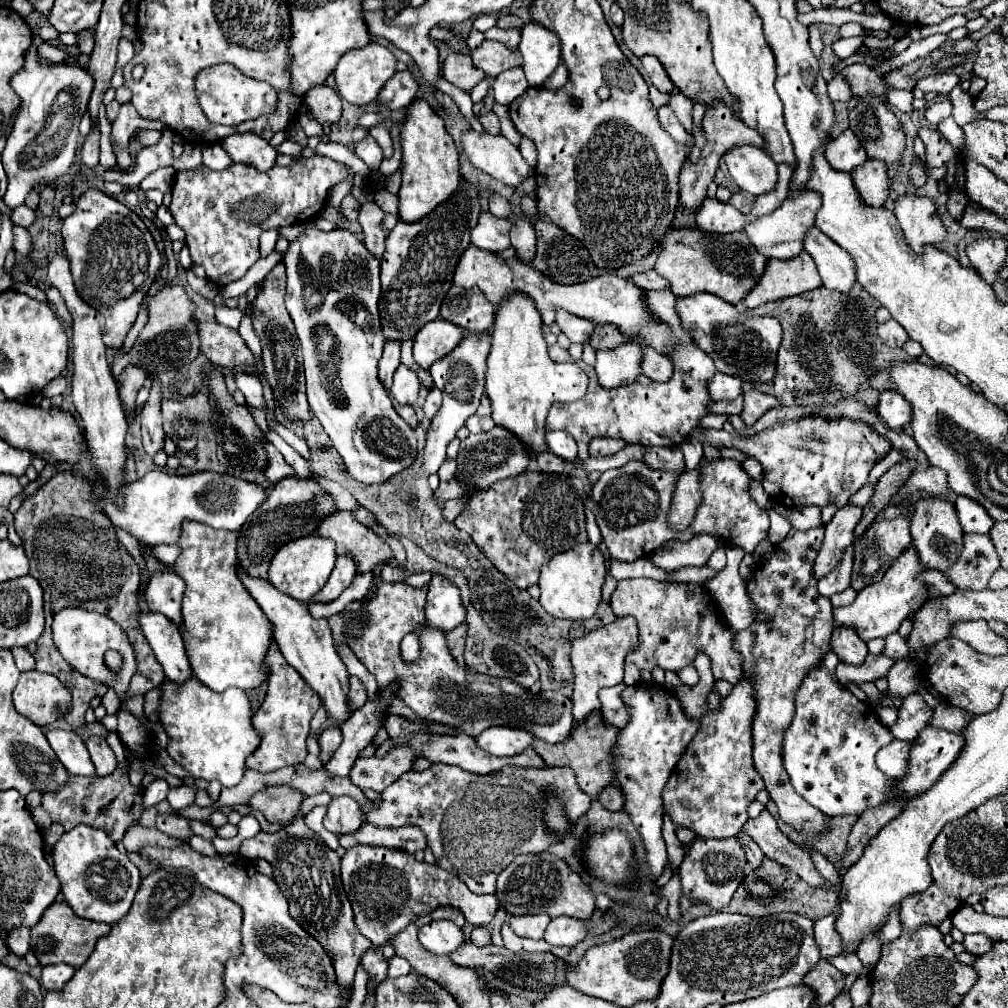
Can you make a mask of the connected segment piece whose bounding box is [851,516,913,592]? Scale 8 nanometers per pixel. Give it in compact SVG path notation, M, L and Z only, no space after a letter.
M899 516L893 520L881 520L881 522L873 522L867 532L859 538L855 538L853 548L855 548L855 566L853 566L853 576L851 576L851 586L859 592L865 586L879 582L883 578L883 574L887 572L887 568L895 562L895 558L911 546L911 516Z

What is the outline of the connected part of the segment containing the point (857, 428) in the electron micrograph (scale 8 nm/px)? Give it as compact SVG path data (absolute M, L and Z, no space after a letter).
M803 418L799 422L777 424L775 428L745 438L725 430L703 430L703 434L703 444L715 448L723 448L723 444L727 444L759 460L765 474L765 492L777 500L777 504L785 506L813 504L823 508L831 502L835 508L843 508L849 496L867 482L871 468L891 450L889 440L879 436L869 424L847 418Z

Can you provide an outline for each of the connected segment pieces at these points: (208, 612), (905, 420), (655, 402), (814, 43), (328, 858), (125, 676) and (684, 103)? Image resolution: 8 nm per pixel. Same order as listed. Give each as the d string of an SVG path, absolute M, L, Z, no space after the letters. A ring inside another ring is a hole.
M185 522L179 546L183 552L175 562L175 572L187 584L179 628L193 674L213 692L223 692L229 686L245 692L259 688L269 674L267 652L275 636L271 622L235 574L237 534L199 522Z
M887 390L881 394L877 410L883 422L893 430L899 430L911 424L911 404L907 404L907 400L903 400L903 396L895 390Z
M669 290L647 292L647 302L655 316L667 322L679 336L679 346L671 352L675 374L669 382L651 382L649 386L619 386L603 388L597 384L593 368L581 366L589 376L589 392L571 404L553 404L547 416L547 430L569 432L579 444L579 458L589 458L589 442L597 436L623 438L625 442L639 442L643 446L679 446L689 438L691 430L699 426L701 418L709 416L711 396L707 392L707 380L715 374L713 360L705 356L701 348L695 346L691 334L681 328L681 320L675 312L677 296Z
M817 24L809 26L809 34L811 34L811 40L809 40L809 44L811 44L811 50L813 50L813 54L819 58L821 50L823 50L823 40L821 40L821 30L817 28Z
M301 816L293 824L273 834L259 832L253 838L243 840L239 854L249 860L251 856L269 860L269 864L273 866L273 878L289 900L291 916L299 918L299 924L313 938L317 938L323 944L323 948L331 954L337 972L337 982L341 986L351 986L355 978L355 968L363 952L373 944L355 928L351 902L341 886L337 852L329 850L325 842L305 824L305 818Z
M63 608L53 616L53 640L57 650L63 654L63 658L83 676L89 676L93 680L105 680L121 700L127 700L129 694L129 682L137 670L137 660L135 660L135 650L131 648L131 642L127 640L127 634L113 622L109 616L103 616L99 612L89 612L83 608ZM107 650L119 650L125 658L123 668L113 674L105 664L103 664L103 654Z
M675 92L675 94L671 94L669 106L671 106L671 110L675 112L677 120L681 122L681 126L683 126L687 132L693 132L693 118L691 118L693 102L691 102L687 96L683 96L681 92Z

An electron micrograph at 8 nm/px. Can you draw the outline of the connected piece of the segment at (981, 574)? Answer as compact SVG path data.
M971 534L963 540L959 560L943 572L957 590L987 590L989 578L999 568L999 554L987 534Z

